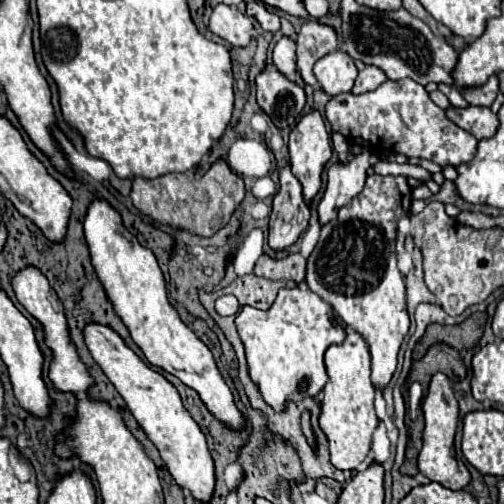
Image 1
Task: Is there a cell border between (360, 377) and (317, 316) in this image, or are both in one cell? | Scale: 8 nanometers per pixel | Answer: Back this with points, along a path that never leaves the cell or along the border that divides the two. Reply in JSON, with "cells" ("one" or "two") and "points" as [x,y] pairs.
{"cells":"two","points":[[322,391],[328,381],[324,354],[332,344],[341,344],[344,341],[346,337],[345,325]]}

